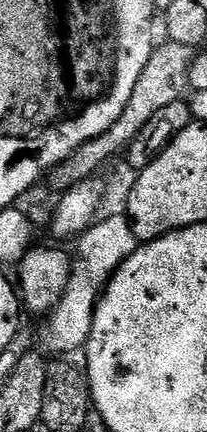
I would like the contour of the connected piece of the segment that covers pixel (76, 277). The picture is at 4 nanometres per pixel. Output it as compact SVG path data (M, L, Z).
M128 215L109 216L106 220L100 220L90 224L89 229L81 233L76 241L77 252L72 257L73 269L66 292L48 317L49 329L45 332L45 344L53 352L77 352L88 345L93 329L93 310L101 293L105 291L109 279L117 273L119 266L123 266L123 262L127 262L127 258L131 258L131 254L139 247Z

